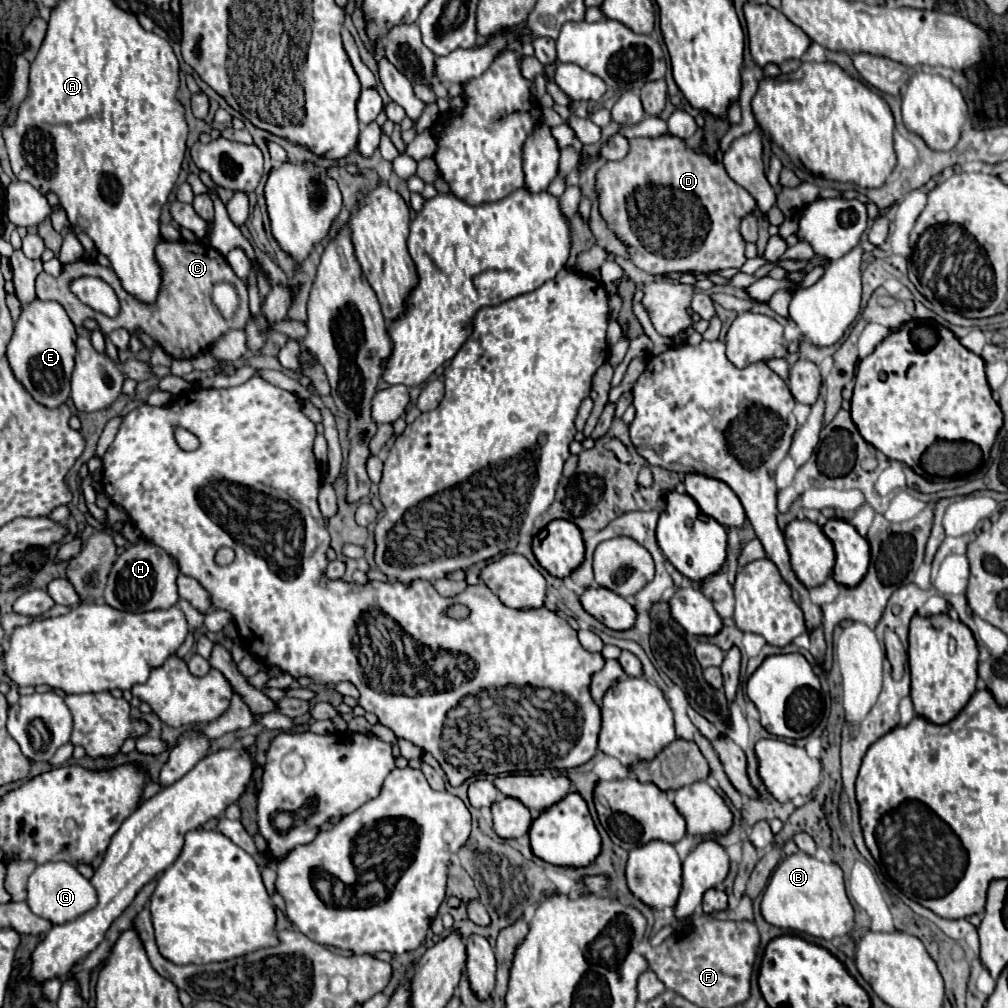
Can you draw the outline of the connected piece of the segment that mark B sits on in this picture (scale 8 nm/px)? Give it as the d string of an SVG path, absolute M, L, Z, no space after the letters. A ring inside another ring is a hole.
M804 852L788 856L772 872L762 894L762 916L778 928L806 932L826 940L846 936L854 928L854 908L846 896L840 866L834 862L824 864Z

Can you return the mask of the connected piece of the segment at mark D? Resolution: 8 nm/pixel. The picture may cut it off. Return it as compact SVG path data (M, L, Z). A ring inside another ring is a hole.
M672 134L656 138L632 138L630 150L622 160L606 162L596 172L598 208L608 228L628 248L630 260L648 274L666 272L696 272L706 274L712 270L740 268L746 262L744 238L740 234L740 222L752 214L756 200L736 184L724 170L722 162L714 160L706 152L688 148L686 142Z

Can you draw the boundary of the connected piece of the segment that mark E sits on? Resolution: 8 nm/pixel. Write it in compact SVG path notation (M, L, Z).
M34 300L24 306L14 336L8 344L8 362L16 380L26 388L26 392L46 408L58 408L70 396L70 376L74 368L76 354L76 330L68 314L58 302Z

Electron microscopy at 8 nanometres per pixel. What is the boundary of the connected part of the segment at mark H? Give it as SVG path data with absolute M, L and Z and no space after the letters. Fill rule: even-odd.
M138 542L124 550L112 572L108 576L108 584L104 590L104 600L116 610L122 612L150 612L150 610L166 610L176 604L176 576L178 564L172 556L168 556L160 546L152 542Z

